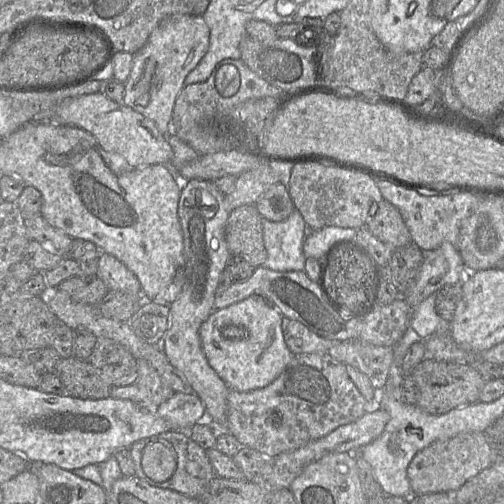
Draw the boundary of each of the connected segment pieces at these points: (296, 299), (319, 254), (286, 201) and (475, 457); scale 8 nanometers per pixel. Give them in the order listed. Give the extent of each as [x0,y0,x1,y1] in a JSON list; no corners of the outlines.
[[215,266,363,341],[303,226,356,260],[254,182,295,222],[407,433,497,495]]

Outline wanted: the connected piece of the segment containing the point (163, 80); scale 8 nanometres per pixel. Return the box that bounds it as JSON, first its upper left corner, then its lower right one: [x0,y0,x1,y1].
[123,14,209,137]

